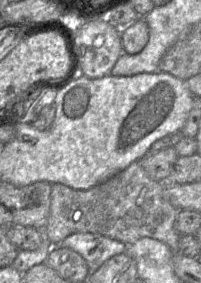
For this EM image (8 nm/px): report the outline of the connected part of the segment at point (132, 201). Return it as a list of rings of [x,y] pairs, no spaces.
[[[135,161],[106,182],[89,190],[52,184],[50,214],[43,232],[52,245],[59,245],[73,233],[93,233],[125,245],[149,237],[166,244],[173,253],[178,253],[181,235],[174,227],[178,212],[179,209],[165,196],[164,183],[151,179],[140,162]]]

